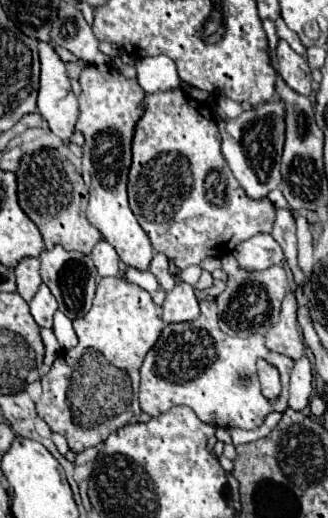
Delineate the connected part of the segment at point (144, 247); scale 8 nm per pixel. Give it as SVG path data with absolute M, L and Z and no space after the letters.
M91 64L87 66L79 76L83 92L79 94L79 120L75 124L75 132L81 132L85 136L83 148L83 170L89 170L89 208L87 208L87 220L103 234L103 238L117 250L119 258L127 266L135 266L139 270L147 270L149 262L153 258L153 246L147 238L145 230L139 226L135 214L129 208L127 202L127 172L131 168L131 140L135 134L135 124L139 122L139 116L143 116L143 100L145 92L139 88L137 78L125 78L119 74L119 70L111 64Z

